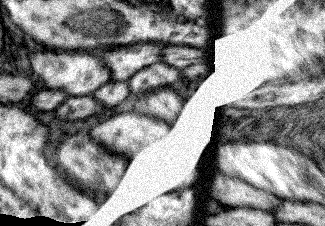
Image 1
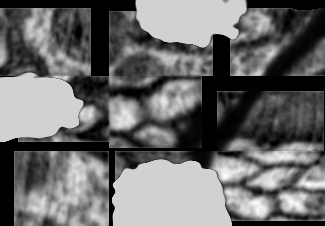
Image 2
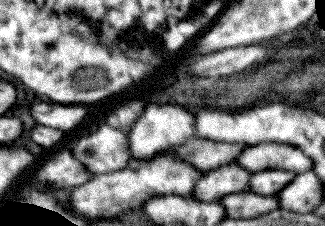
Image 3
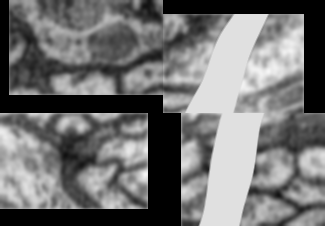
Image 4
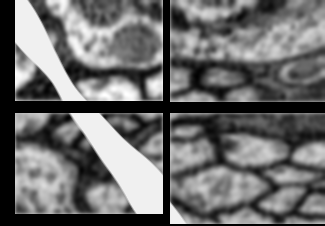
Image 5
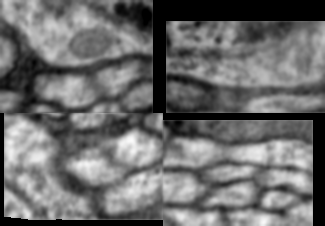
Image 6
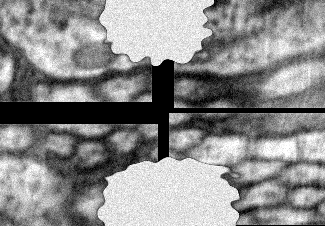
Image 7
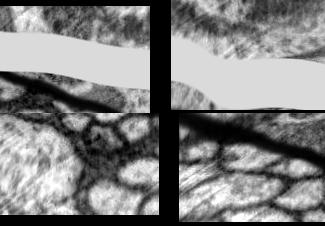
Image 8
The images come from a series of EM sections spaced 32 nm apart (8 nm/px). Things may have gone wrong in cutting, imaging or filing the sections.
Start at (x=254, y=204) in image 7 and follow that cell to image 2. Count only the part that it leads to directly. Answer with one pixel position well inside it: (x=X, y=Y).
(x=276, y=178)

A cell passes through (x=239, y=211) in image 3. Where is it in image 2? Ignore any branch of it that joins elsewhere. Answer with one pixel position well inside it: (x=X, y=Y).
(x=292, y=204)

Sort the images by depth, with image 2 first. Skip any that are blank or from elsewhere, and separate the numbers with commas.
2, 4, 5, 8, 1, 6, 7, 3

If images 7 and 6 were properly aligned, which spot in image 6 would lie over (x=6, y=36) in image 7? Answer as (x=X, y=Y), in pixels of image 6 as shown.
(x=5, y=20)

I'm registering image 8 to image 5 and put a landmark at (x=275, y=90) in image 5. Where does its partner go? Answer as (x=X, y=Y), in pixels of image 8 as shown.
(x=280, y=129)

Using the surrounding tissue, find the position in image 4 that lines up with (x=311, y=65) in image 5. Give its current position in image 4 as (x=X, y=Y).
(x=280, y=98)

